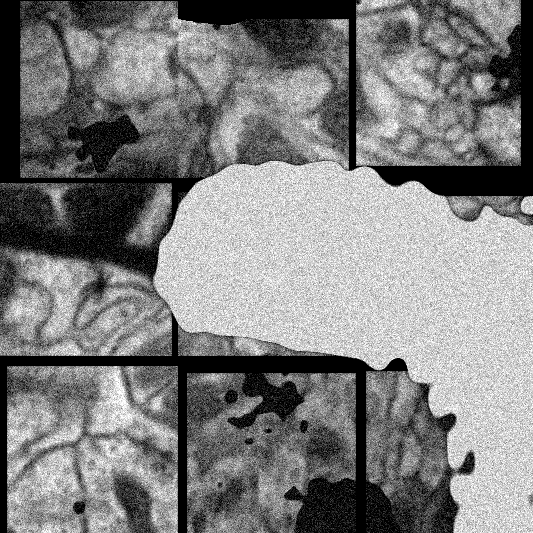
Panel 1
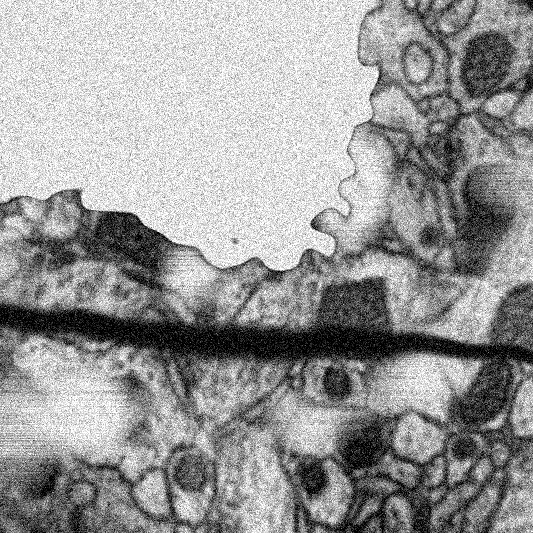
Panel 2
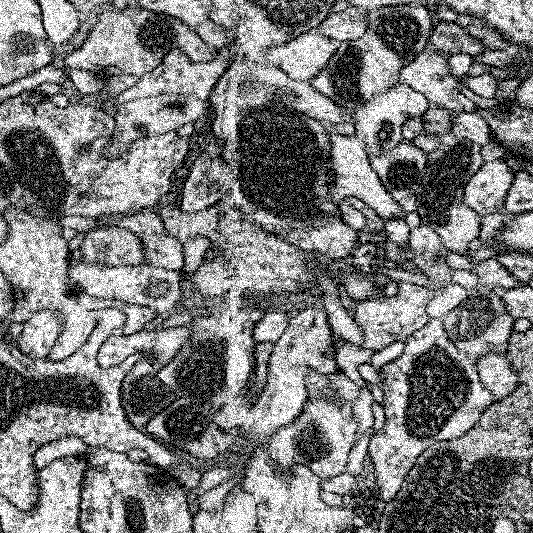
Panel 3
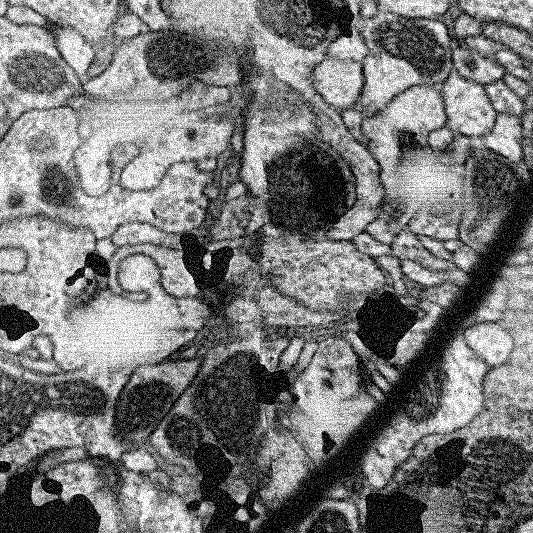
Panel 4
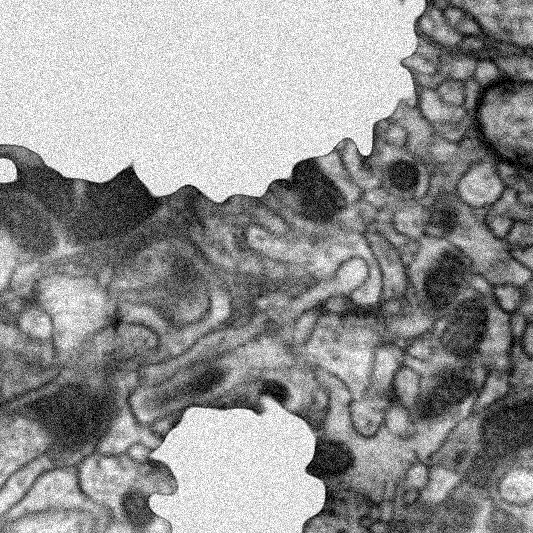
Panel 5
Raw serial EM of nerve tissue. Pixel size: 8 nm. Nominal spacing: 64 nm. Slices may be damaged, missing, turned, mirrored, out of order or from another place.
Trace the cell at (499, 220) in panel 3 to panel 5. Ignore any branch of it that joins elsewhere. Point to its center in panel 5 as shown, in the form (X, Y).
(501, 227)

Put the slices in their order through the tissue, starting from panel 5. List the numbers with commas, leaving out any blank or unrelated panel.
5, 1, 3, 4, 2

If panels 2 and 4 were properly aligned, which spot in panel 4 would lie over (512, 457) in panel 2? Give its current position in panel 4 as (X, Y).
(471, 11)

